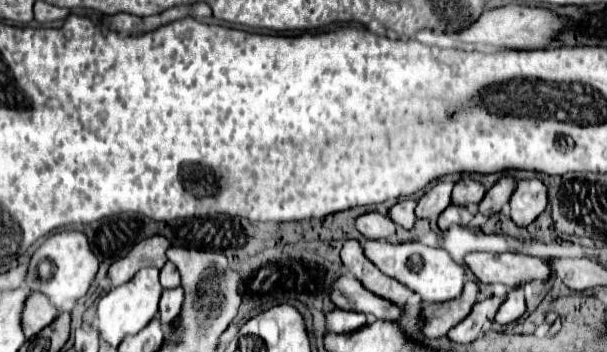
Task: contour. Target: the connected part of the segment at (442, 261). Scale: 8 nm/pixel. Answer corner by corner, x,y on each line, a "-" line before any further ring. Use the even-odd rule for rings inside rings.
385,239
381,241
367,241
365,255
389,277
405,283
415,293
421,293
421,299
431,301
449,301
461,295
465,285
465,269
463,265
455,263
451,255
445,249
429,247
415,241
405,243
389,243

